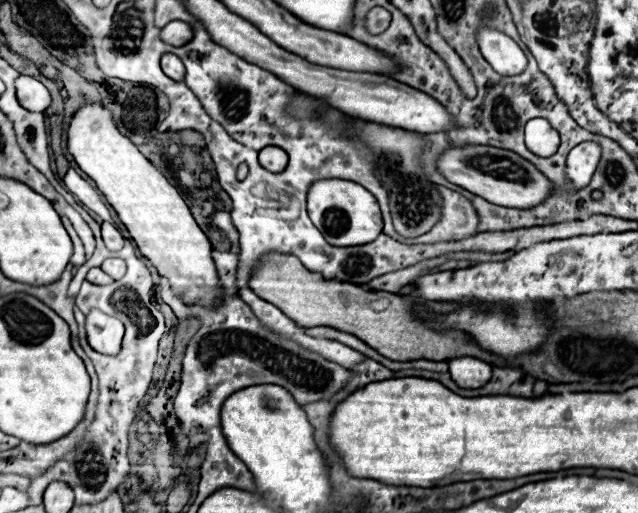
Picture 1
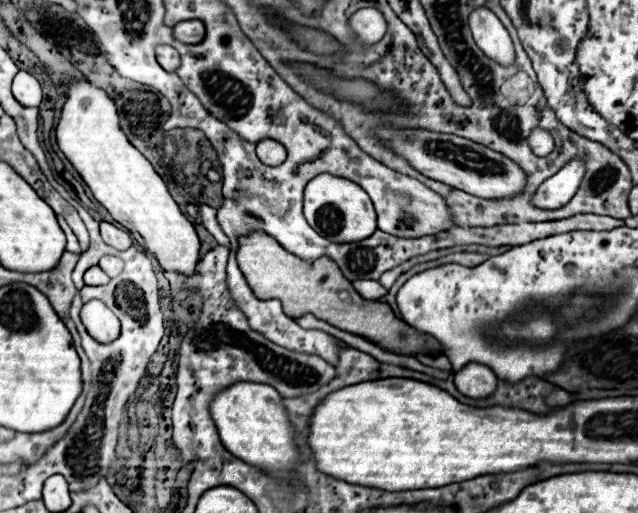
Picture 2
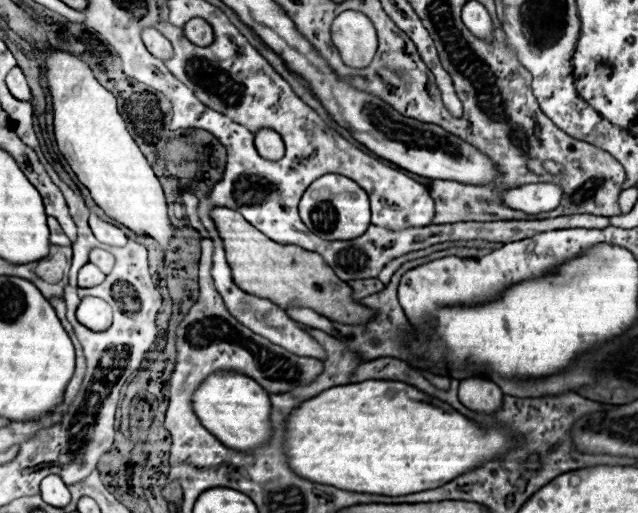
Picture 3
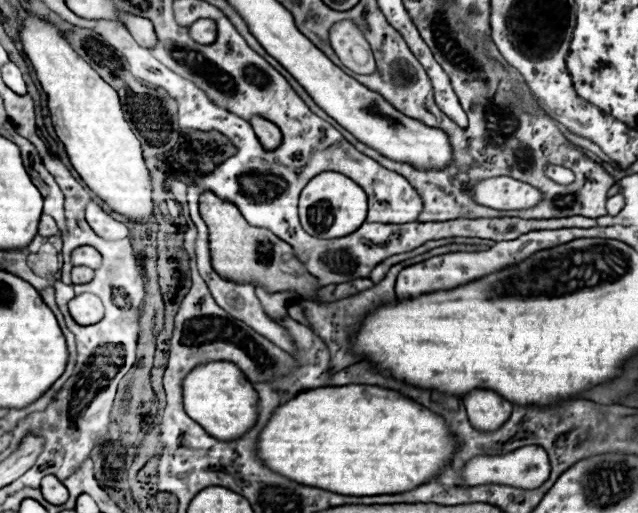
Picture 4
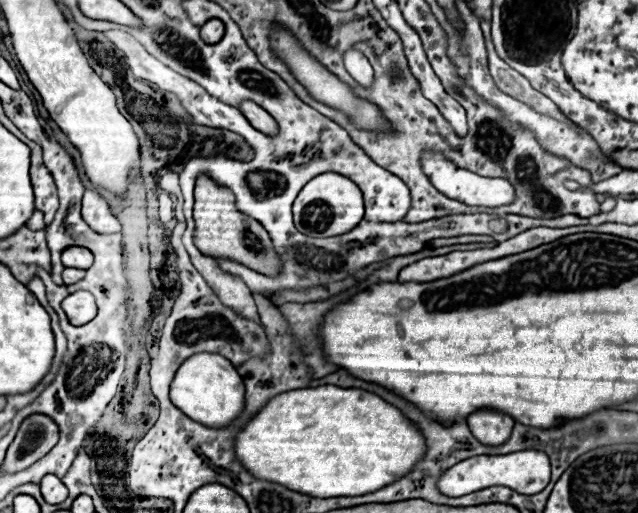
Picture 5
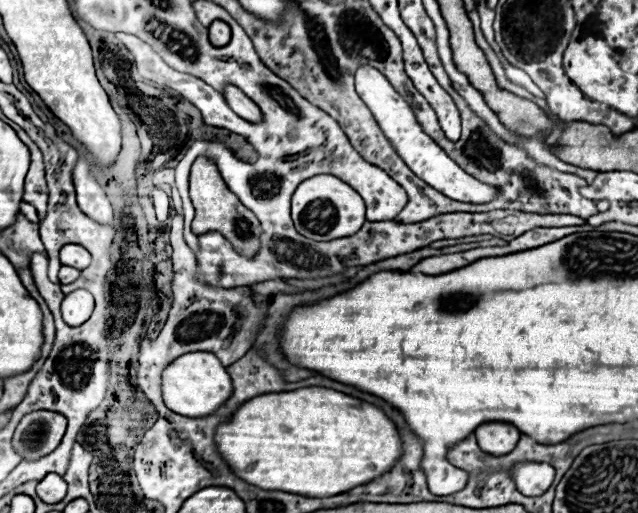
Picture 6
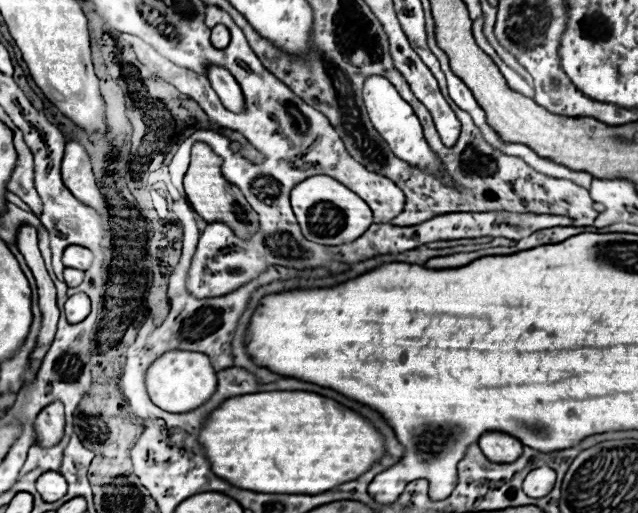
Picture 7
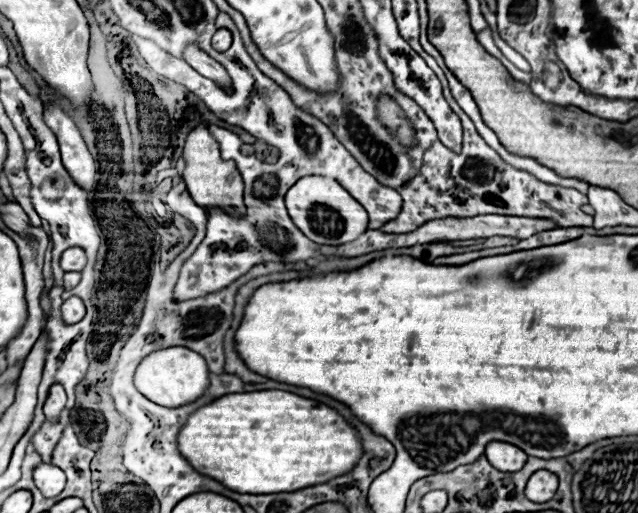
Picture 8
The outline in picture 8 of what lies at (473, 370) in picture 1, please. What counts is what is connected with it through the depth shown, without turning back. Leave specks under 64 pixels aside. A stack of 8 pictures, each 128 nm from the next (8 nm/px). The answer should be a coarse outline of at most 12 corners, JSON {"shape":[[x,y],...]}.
{"shape":[[490,442],[486,458],[502,472],[518,472],[528,460],[508,442]]}

